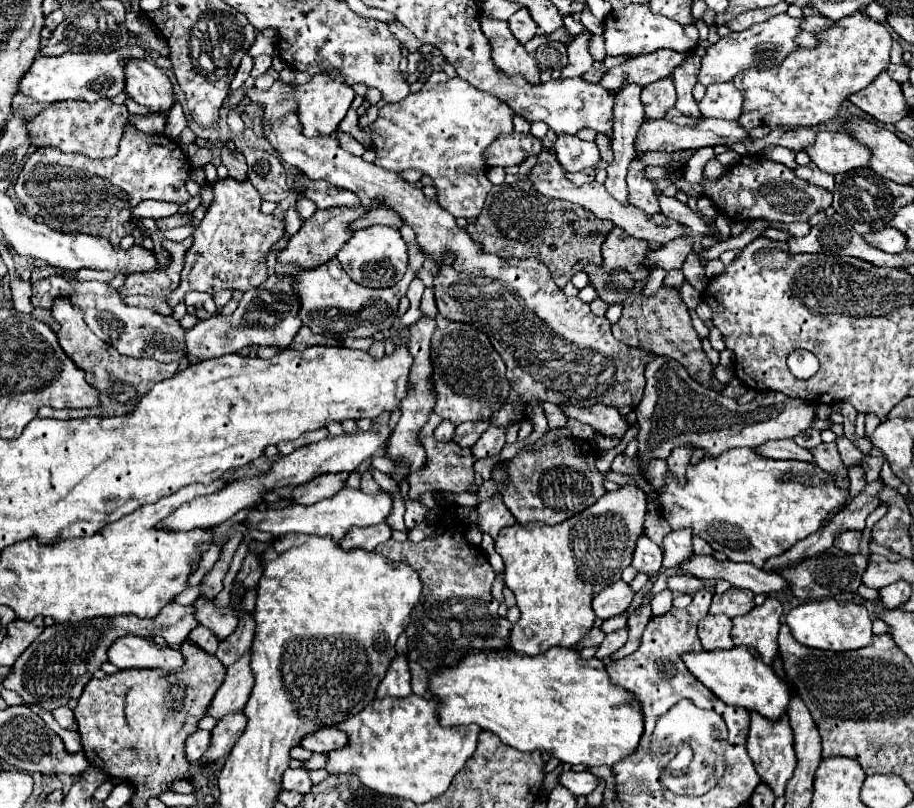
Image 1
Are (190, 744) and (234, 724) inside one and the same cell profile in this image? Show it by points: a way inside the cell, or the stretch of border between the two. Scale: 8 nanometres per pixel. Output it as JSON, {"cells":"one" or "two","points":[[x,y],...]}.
{"cells":"two","points":[[200,762],[200,760],[203,758],[203,755],[207,752],[207,749],[209,748],[211,732]]}

